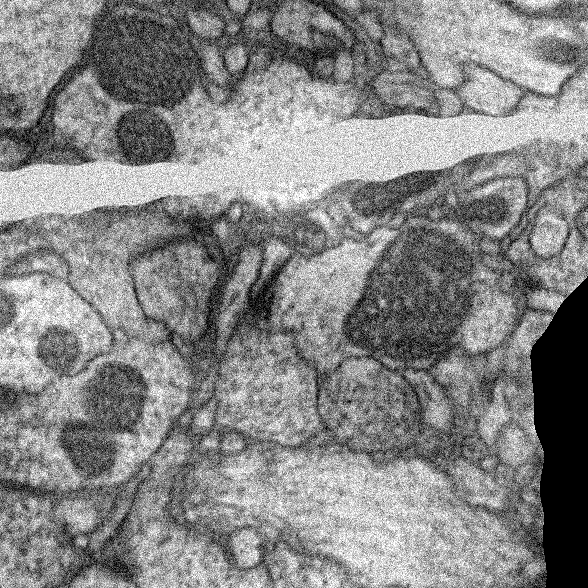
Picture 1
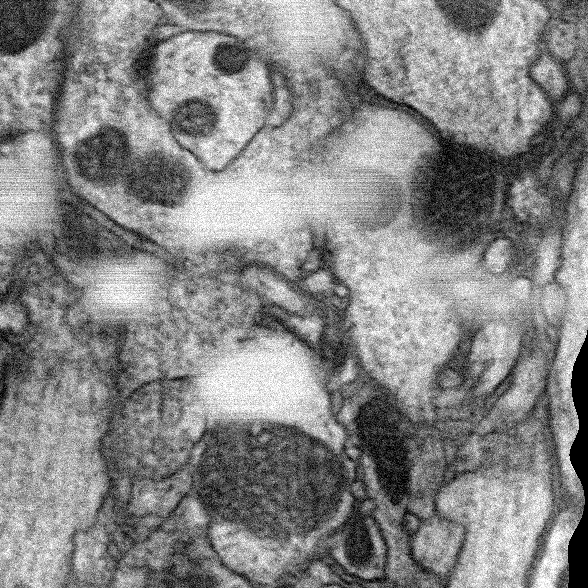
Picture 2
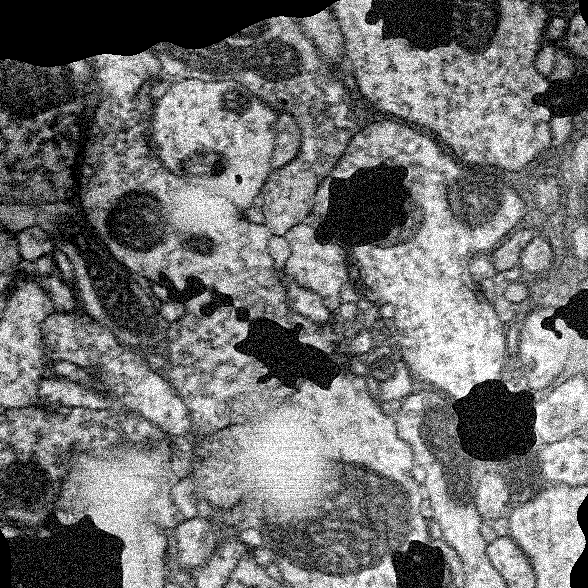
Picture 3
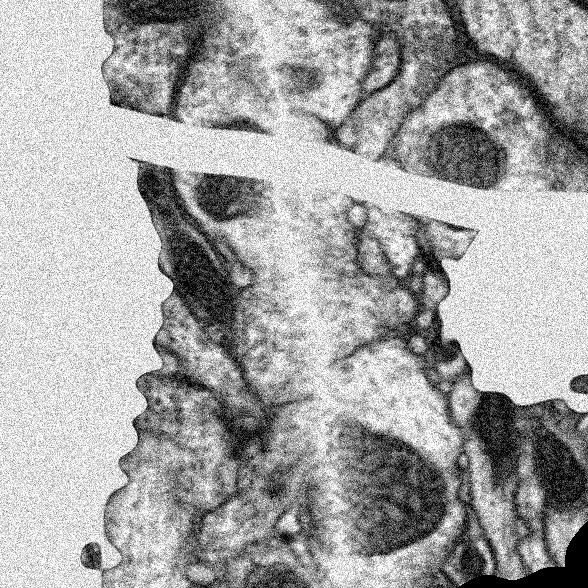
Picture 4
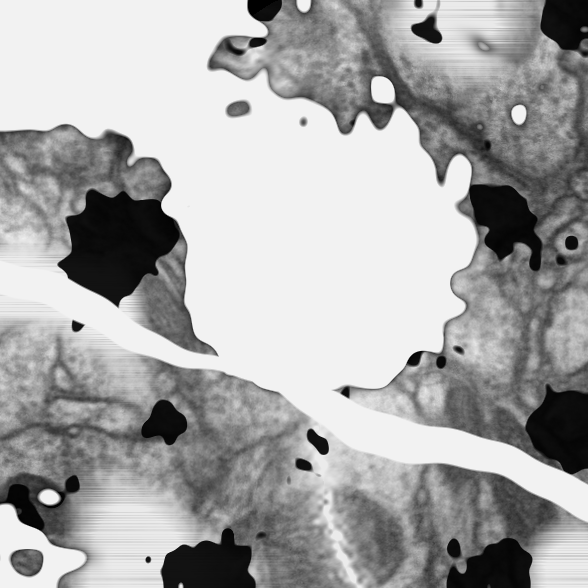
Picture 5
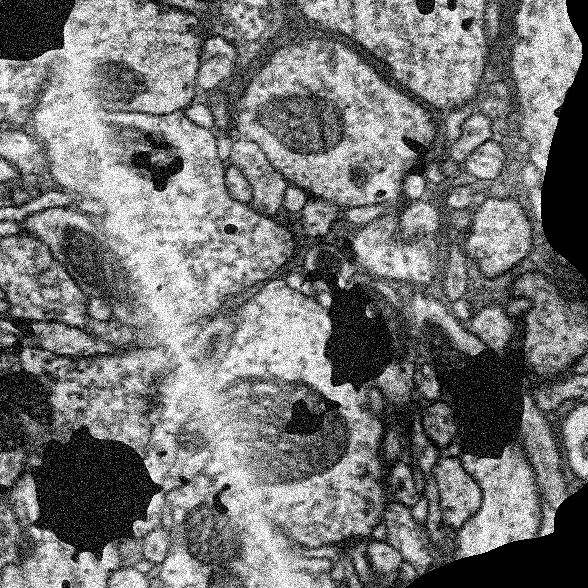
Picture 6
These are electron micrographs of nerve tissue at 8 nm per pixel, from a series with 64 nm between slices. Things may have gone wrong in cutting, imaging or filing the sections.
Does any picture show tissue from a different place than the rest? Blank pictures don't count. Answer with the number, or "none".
none

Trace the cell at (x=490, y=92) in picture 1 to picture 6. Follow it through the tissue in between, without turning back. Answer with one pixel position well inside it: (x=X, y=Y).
(x=460, y=497)

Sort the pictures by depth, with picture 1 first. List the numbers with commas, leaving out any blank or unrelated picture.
1, 2, 3, 4, 5, 6

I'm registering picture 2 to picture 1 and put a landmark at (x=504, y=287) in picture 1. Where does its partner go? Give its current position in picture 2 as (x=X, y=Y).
(x=281, y=561)

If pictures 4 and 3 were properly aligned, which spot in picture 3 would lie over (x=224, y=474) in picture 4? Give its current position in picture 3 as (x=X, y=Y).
(x=181, y=497)

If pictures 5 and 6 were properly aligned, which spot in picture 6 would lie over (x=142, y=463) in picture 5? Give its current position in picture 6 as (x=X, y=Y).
(x=87, y=377)

